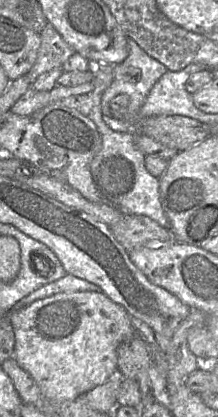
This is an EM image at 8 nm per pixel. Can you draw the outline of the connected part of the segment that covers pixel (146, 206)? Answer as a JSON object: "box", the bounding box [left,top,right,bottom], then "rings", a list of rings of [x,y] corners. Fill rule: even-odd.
{"box":[87,65,169,229],"rings":[[[92,65],[94,67],[94,90],[91,92],[93,107],[87,116],[96,125],[102,139],[102,148],[93,158],[90,169],[93,181],[106,204],[118,207],[124,213],[147,216],[169,229],[169,221],[163,210],[159,178],[152,176],[145,167],[145,157],[135,145],[135,132],[117,132],[103,121],[101,99],[105,89],[113,81],[114,65]]]}

